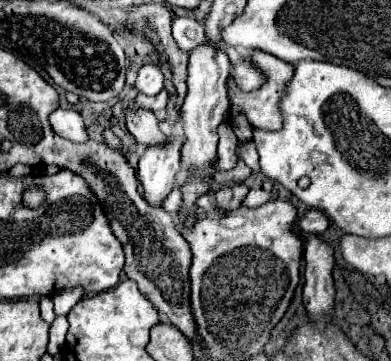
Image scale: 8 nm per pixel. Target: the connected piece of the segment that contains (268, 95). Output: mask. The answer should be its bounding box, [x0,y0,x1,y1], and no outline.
[226,50,294,132]

